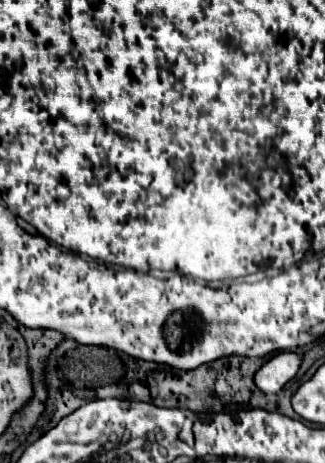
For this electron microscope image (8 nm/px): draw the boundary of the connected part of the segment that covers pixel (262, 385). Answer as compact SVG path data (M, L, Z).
M276 354L272 360L268 360L258 372L256 372L256 386L264 394L278 394L288 380L292 380L298 372L300 356L298 354Z

